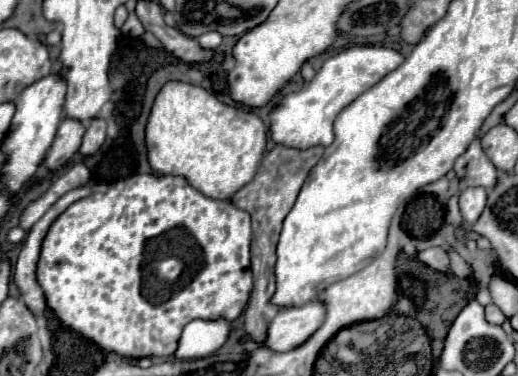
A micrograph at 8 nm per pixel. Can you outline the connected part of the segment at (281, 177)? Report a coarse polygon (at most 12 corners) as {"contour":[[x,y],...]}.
{"contour":[[275,145],[231,203],[251,215],[255,341],[279,307],[277,237],[323,147]]}

